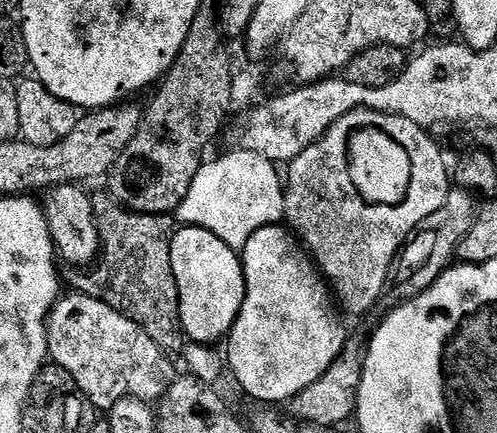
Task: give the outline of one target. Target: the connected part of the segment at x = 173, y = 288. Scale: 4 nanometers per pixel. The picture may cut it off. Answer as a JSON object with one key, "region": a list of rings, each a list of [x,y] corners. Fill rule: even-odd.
{"region":[[[111,204],[108,210],[100,209],[97,217],[101,253],[86,272],[72,273],[75,274],[71,278],[72,284],[75,285],[72,287],[80,294],[87,294],[109,304],[109,308],[133,320],[164,352],[182,351],[185,346],[185,335],[179,315],[177,280],[173,276],[171,263],[171,245],[177,229],[176,219],[171,214],[138,214],[136,210],[129,210],[126,206],[118,204]]]}

